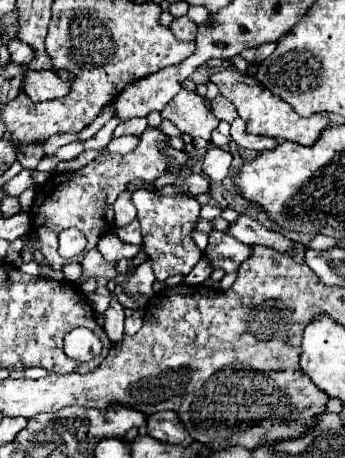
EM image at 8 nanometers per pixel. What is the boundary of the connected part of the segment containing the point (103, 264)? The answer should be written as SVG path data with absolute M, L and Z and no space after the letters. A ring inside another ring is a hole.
M91 249L81 261L81 277L77 279L77 283L83 285L87 279L99 279L99 277L115 279L117 275L115 267L117 263L107 263L97 249Z

